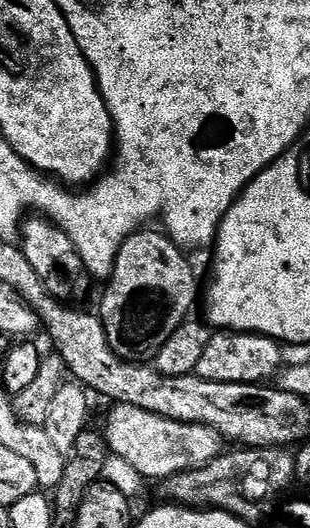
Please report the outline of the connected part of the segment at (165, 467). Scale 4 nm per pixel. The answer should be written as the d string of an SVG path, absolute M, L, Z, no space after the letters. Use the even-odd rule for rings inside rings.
M114 404L110 409L113 410L103 426L110 454L127 459L127 463L131 463L131 467L135 467L135 471L146 479L168 479L177 473L198 469L214 461L223 452L223 438L206 425L165 419L163 415L130 405Z

